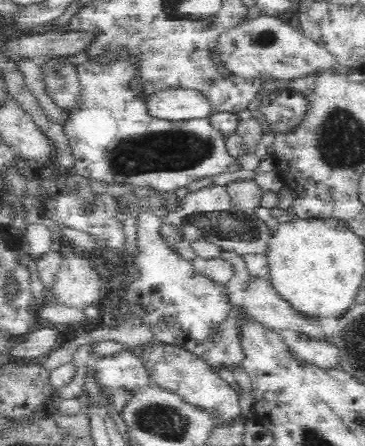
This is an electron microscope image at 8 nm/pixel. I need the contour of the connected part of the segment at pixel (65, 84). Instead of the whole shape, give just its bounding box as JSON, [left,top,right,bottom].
[32,55,84,112]

